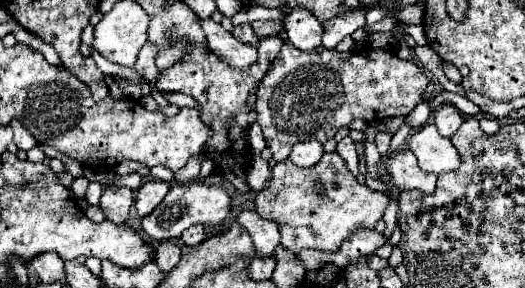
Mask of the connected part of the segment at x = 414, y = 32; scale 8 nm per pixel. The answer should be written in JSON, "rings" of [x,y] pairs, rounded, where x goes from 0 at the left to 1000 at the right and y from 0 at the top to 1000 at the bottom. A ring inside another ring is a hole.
{"rings":[[[762,76],[752,83],[749,101],[766,101],[773,108],[796,160],[810,160],[815,149],[806,87],[779,87]]]}

